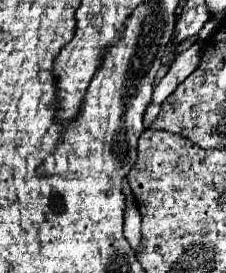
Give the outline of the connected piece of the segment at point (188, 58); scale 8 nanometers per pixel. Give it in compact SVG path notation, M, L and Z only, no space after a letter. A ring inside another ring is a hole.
M193 44L191 48L187 48L185 52L181 52L173 60L173 64L171 64L169 72L163 76L163 80L155 86L151 102L153 104L161 104L197 68L199 58L201 58L201 44Z

